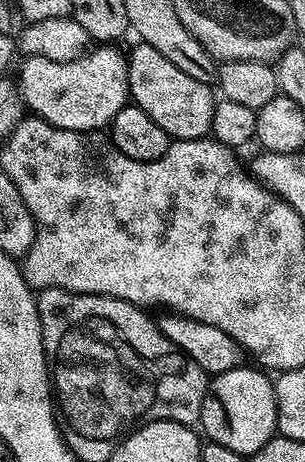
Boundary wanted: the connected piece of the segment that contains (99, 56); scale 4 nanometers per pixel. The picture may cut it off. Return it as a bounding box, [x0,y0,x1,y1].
[21,48,130,131]

